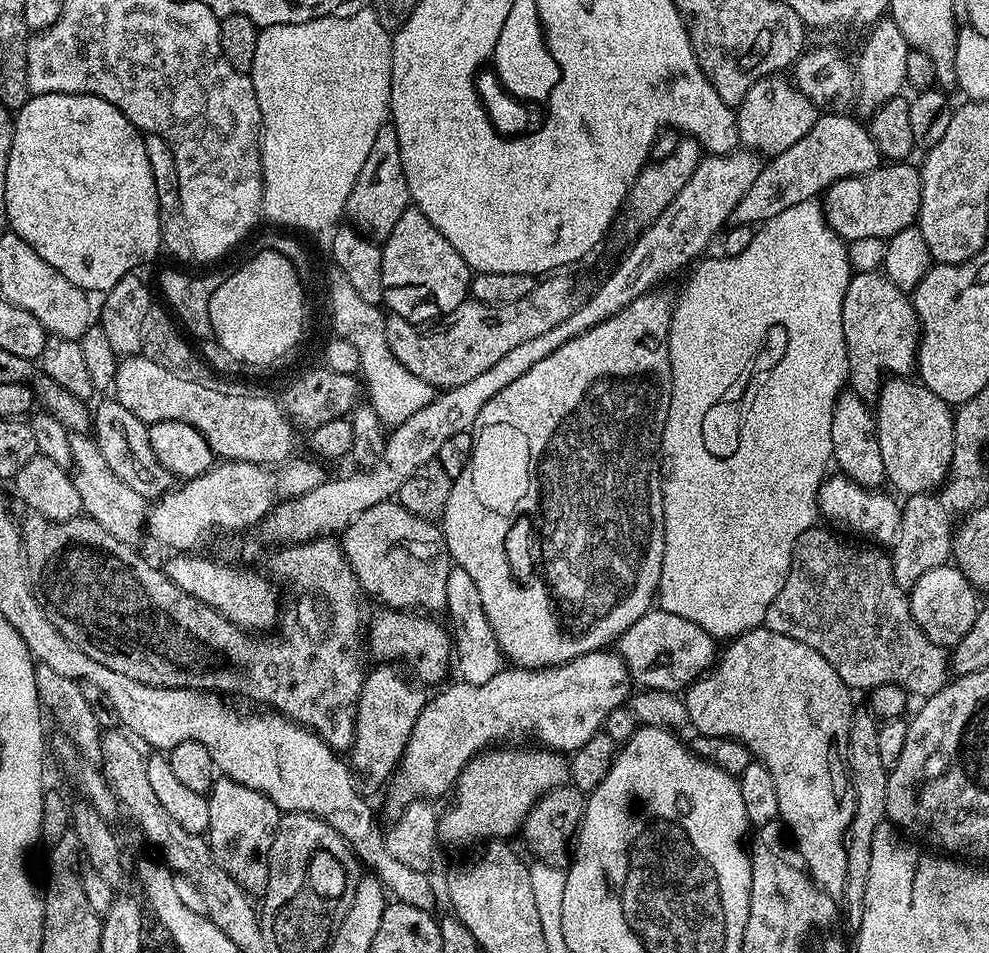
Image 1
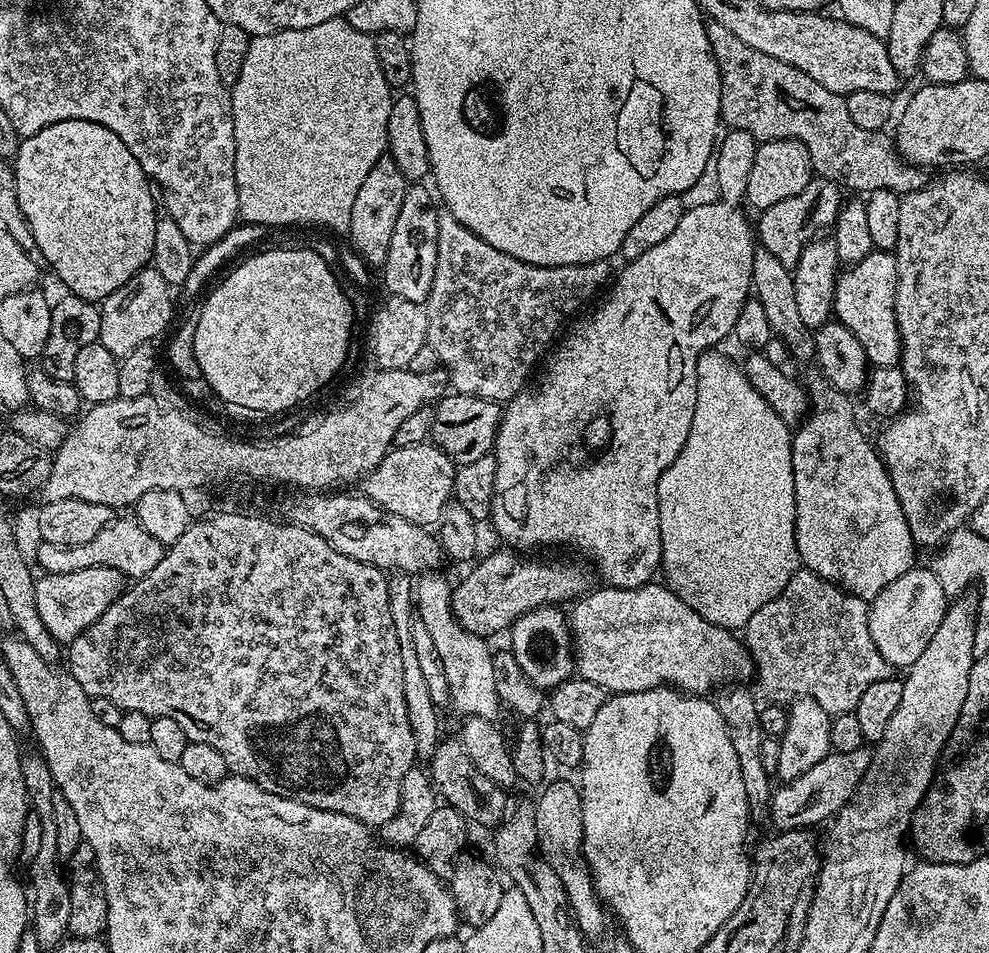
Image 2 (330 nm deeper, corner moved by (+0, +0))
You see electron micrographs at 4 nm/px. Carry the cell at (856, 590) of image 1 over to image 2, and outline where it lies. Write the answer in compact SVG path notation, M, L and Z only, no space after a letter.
M801 566L794 574L794 578L790 578L790 582L786 582L786 590L782 590L782 594L778 594L778 598L766 602L766 606L762 606L762 610L756 611L754 618L750 618L750 622L742 630L742 639L754 663L755 679L757 681L760 679L761 686L772 695L769 697L776 702L784 702L789 698L807 698L818 702L818 706L822 706L822 710L826 710L831 717L841 716L847 712L855 712L858 706L858 698L862 698L862 693L874 682L882 682L887 676L893 675L894 672L892 665L886 662L886 658L882 658L882 654L870 634L868 610L869 605L862 598L852 596L838 585L823 580L817 572L812 572L809 568Z

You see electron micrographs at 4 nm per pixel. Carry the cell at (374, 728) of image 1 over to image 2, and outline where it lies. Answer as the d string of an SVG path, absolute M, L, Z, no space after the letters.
M503 550L504 552L492 552L484 561L473 563L468 572L468 577L452 590L452 609L454 618L470 634L492 638L495 632L511 629L512 623L522 614L531 612L533 608L545 606L563 605L563 600L575 602L585 595L593 587L594 572L587 563L584 564L563 564L560 560L552 560L547 564L544 560L527 560L527 555L516 550Z

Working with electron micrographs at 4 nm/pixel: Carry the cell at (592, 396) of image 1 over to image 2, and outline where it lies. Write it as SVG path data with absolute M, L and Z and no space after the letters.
M728 130L725 133L725 136L723 133L719 137L718 147L714 152L716 177L720 183L722 198L715 200L713 204L685 210L682 214L682 222L678 222L678 227L670 233L670 238L666 238L666 242L658 242L658 246L646 250L646 254L638 254L636 260L627 261L623 265L625 268L621 272L619 269L611 281L610 288L613 288L613 292L608 297L605 295L595 305L597 308L568 337L565 335L555 345L556 353L554 353L554 348L551 353L552 361L549 362L544 377L536 385L533 383L521 390L518 395L513 396L507 407L503 409L500 425L496 431L494 449L496 477L494 478L494 502L490 524L496 527L497 534L508 543L505 545L509 549L528 550L524 548L548 548L551 544L577 544L589 556L587 559L595 575L599 579L601 576L604 579L601 581L613 588L640 588L655 577L652 576L655 572L657 575L661 567L660 555L662 554L660 519L658 518L658 482L664 471L674 462L674 458L678 458L690 434L690 422L694 422L694 406L698 402L698 386L696 385L698 358L703 352L715 349L724 339L729 339L733 335L733 328L738 322L738 316L742 313L743 304L747 302L753 291L752 271L758 244L754 239L753 225L750 220L748 224L739 204L740 200L742 204L742 198L746 197L746 186L750 182L750 170L754 166L754 154L758 141L745 132Z

